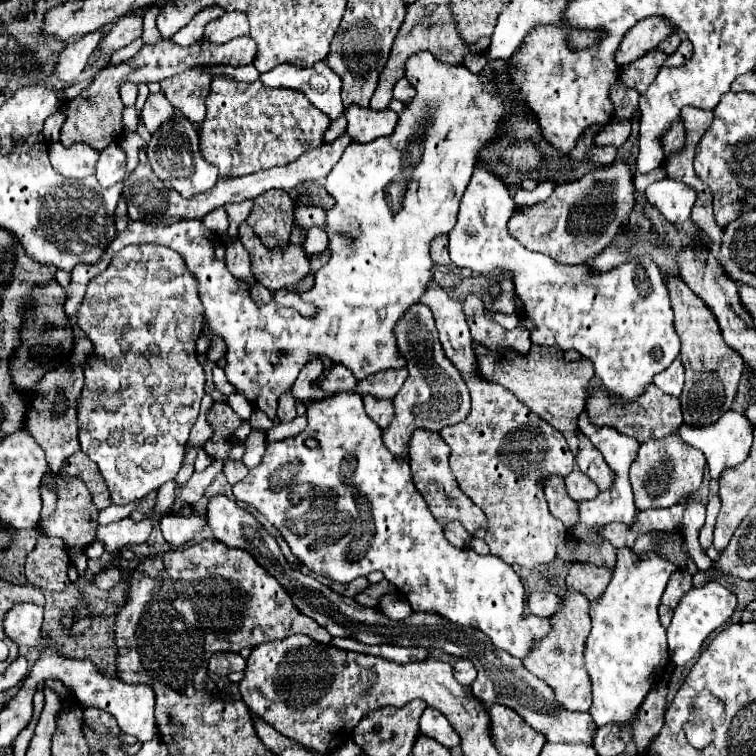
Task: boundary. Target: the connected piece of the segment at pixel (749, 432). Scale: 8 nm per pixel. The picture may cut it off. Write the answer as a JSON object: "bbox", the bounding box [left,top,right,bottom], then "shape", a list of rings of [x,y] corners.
{"bbox":[679,410,753,480],"shape":[[[735,410],[725,412],[715,424],[711,424],[707,428],[693,428],[693,426],[683,424],[679,434],[681,434],[685,444],[699,448],[703,452],[707,461],[707,468],[709,468],[709,476],[715,476],[715,480],[721,478],[721,472],[725,468],[733,468],[733,466],[741,464],[747,458],[751,442],[753,442],[753,426],[751,426],[751,422],[743,414],[739,414]]]}

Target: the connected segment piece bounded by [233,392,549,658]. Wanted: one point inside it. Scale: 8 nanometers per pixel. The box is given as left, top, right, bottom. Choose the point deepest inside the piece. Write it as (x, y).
(358, 511)

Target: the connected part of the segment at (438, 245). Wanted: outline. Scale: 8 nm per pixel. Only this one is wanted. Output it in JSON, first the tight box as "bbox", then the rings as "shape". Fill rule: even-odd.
{"bbox":[431,236,447,264],"shape":[[[437,236],[431,244],[431,260],[437,264],[445,264],[445,246],[447,246],[447,236]]]}

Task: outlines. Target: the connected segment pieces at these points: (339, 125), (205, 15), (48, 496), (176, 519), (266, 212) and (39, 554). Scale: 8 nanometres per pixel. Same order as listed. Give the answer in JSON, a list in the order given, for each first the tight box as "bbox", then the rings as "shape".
[{"bbox":[325,116,347,142],"shape":[[[341,116],[339,120],[333,120],[331,126],[329,126],[329,130],[325,132],[325,142],[335,140],[335,138],[341,136],[345,130],[347,130],[347,120],[345,120],[345,116]]]},{"bbox":[171,8,225,46],"shape":[[[205,8],[205,10],[201,10],[189,22],[189,26],[185,28],[185,32],[177,32],[171,40],[177,42],[177,44],[181,44],[181,46],[189,46],[189,44],[193,44],[193,42],[197,42],[197,40],[203,38],[203,28],[207,26],[207,22],[211,22],[211,20],[223,16],[223,14],[225,14],[223,8]]]},{"bbox":[41,486,55,518],"shape":[[[41,486],[41,496],[43,496],[43,512],[41,512],[41,518],[45,518],[45,516],[49,516],[55,510],[55,494],[49,488]]]},{"bbox":[161,516,203,546],"shape":[[[163,516],[161,518],[161,532],[167,544],[171,546],[183,546],[195,538],[195,534],[203,528],[203,520],[199,516]]]},{"bbox":[247,190,295,248],"shape":[[[269,190],[253,200],[253,210],[247,224],[255,230],[267,248],[289,244],[293,230],[293,206],[295,202],[287,192]]]},{"bbox":[25,534,69,592],"shape":[[[41,534],[35,550],[27,556],[25,576],[27,582],[37,588],[61,592],[69,584],[69,556],[65,551],[65,542],[54,540]]]}]

